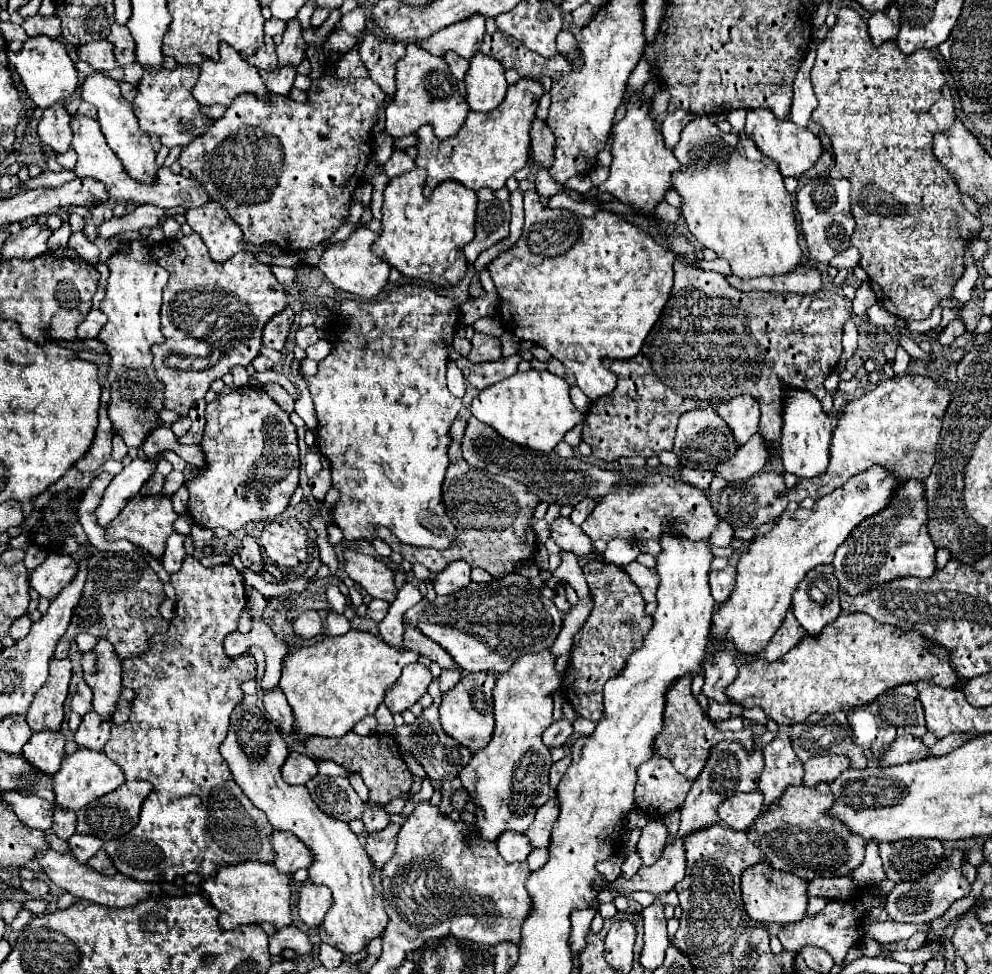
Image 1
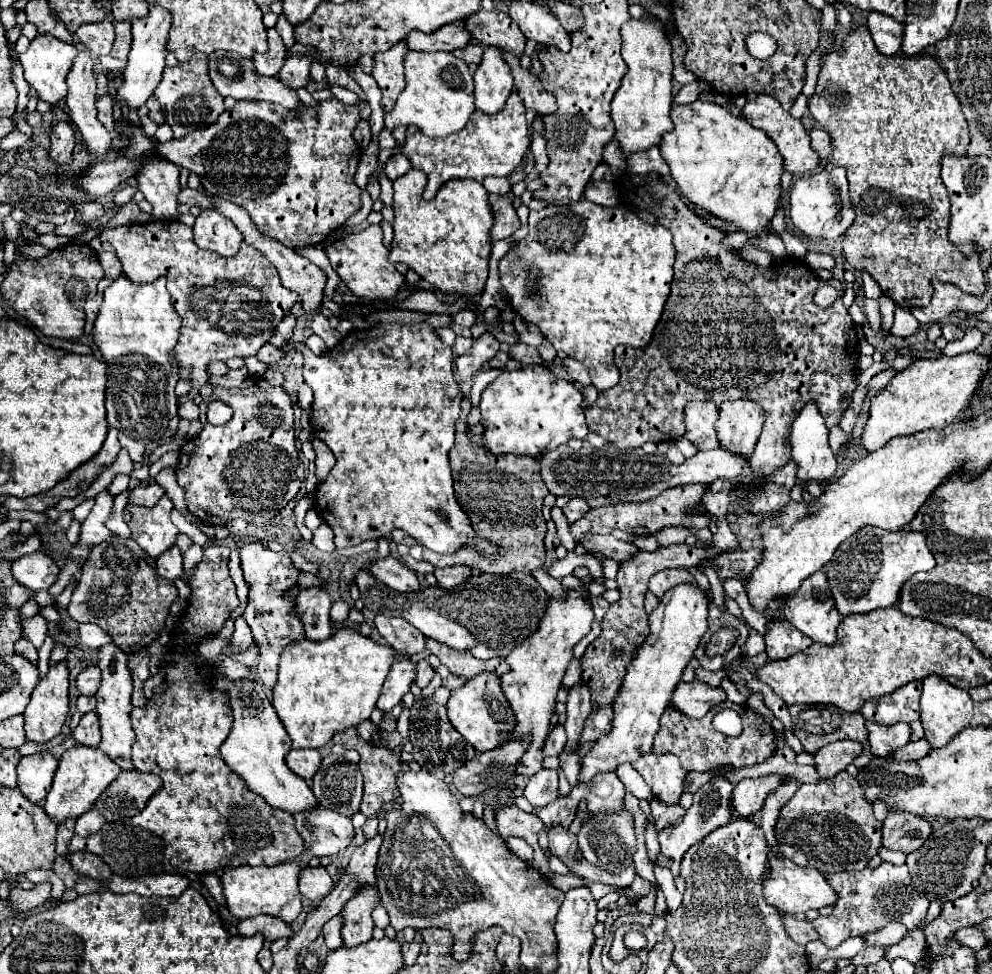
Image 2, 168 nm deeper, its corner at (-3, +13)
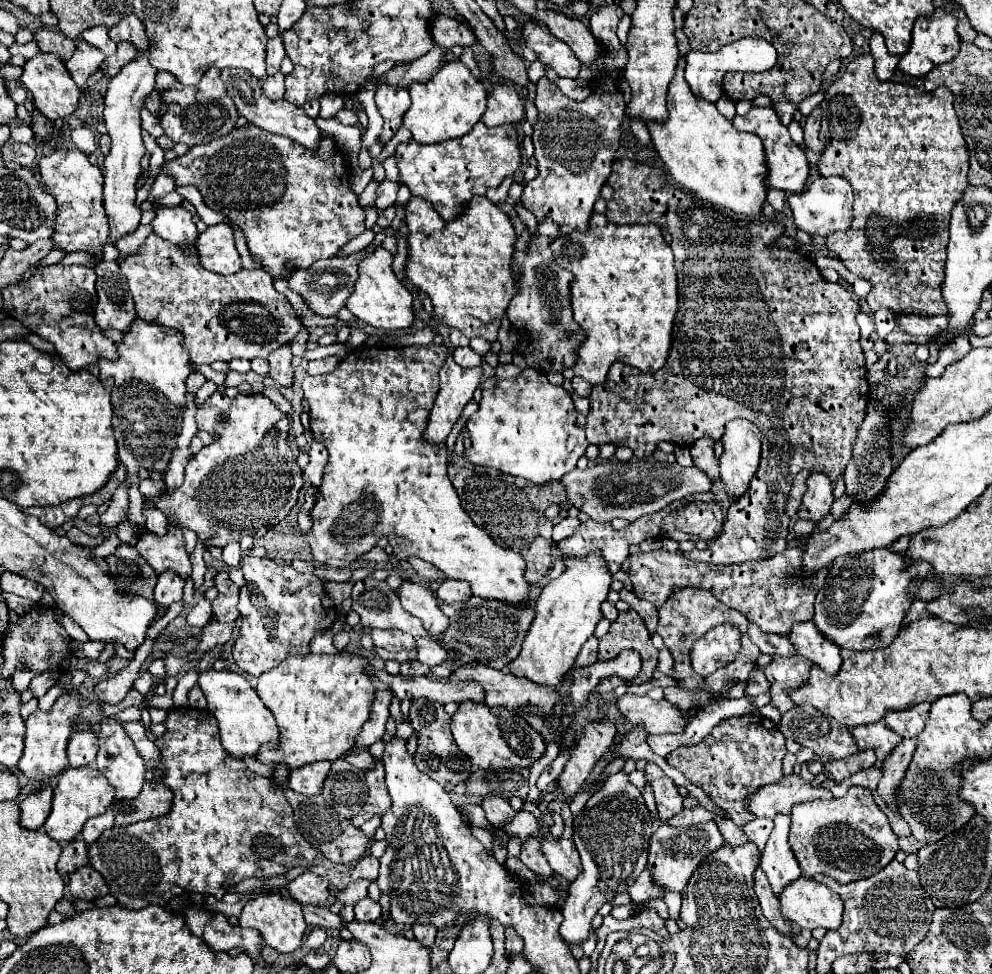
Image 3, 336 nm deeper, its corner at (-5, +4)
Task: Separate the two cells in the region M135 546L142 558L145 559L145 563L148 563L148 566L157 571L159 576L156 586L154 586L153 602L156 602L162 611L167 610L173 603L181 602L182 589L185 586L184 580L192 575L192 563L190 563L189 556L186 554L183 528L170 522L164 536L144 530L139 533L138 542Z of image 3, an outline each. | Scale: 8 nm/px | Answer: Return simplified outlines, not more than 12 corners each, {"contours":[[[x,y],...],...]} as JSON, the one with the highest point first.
{"contours":[[[183,528],[144,530],[136,550],[158,576],[192,575]],[[159,575],[153,602],[165,611],[181,602],[185,581]]]}

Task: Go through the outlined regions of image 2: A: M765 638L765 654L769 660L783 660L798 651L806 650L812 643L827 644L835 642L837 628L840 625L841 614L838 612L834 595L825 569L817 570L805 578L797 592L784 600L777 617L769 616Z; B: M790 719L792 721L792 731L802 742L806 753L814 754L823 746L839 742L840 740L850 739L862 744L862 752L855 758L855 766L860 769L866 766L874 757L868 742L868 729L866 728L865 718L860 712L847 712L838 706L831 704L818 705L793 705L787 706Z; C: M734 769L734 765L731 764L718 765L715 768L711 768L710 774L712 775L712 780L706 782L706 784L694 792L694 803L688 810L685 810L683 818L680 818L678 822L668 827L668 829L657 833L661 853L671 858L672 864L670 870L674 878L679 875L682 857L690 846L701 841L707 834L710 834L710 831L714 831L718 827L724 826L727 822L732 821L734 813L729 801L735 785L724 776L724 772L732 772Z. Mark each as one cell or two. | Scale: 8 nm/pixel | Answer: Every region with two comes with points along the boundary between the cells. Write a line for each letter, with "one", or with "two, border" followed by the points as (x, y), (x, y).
A: two, border (778, 616), (785, 617), (813, 642)
B: one
C: one

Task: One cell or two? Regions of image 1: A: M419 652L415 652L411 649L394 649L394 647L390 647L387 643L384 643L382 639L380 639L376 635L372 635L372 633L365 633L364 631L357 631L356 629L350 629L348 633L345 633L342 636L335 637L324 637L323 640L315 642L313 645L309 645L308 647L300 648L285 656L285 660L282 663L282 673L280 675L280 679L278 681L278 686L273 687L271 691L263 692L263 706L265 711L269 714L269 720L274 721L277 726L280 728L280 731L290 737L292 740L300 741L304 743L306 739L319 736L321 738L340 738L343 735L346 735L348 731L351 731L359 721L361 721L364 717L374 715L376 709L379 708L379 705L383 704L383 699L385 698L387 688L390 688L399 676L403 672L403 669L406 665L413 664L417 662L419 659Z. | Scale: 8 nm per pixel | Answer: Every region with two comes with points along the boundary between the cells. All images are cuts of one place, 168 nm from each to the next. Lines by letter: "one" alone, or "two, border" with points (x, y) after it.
A: two, border (278, 686), (290, 707), (293, 718), (292, 731), (296, 739)

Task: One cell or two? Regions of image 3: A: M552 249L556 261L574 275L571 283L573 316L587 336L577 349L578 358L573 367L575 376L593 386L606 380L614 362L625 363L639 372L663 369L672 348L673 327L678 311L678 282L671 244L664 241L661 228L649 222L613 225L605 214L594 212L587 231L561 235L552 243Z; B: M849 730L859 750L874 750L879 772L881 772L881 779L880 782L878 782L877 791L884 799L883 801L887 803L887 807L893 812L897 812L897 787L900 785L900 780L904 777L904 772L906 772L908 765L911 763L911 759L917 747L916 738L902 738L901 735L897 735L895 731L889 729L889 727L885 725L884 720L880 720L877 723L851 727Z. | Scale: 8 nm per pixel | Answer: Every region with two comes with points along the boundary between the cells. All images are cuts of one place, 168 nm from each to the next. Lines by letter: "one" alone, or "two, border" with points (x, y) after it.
A: one
B: two, border (902, 738), (890, 752), (878, 765)

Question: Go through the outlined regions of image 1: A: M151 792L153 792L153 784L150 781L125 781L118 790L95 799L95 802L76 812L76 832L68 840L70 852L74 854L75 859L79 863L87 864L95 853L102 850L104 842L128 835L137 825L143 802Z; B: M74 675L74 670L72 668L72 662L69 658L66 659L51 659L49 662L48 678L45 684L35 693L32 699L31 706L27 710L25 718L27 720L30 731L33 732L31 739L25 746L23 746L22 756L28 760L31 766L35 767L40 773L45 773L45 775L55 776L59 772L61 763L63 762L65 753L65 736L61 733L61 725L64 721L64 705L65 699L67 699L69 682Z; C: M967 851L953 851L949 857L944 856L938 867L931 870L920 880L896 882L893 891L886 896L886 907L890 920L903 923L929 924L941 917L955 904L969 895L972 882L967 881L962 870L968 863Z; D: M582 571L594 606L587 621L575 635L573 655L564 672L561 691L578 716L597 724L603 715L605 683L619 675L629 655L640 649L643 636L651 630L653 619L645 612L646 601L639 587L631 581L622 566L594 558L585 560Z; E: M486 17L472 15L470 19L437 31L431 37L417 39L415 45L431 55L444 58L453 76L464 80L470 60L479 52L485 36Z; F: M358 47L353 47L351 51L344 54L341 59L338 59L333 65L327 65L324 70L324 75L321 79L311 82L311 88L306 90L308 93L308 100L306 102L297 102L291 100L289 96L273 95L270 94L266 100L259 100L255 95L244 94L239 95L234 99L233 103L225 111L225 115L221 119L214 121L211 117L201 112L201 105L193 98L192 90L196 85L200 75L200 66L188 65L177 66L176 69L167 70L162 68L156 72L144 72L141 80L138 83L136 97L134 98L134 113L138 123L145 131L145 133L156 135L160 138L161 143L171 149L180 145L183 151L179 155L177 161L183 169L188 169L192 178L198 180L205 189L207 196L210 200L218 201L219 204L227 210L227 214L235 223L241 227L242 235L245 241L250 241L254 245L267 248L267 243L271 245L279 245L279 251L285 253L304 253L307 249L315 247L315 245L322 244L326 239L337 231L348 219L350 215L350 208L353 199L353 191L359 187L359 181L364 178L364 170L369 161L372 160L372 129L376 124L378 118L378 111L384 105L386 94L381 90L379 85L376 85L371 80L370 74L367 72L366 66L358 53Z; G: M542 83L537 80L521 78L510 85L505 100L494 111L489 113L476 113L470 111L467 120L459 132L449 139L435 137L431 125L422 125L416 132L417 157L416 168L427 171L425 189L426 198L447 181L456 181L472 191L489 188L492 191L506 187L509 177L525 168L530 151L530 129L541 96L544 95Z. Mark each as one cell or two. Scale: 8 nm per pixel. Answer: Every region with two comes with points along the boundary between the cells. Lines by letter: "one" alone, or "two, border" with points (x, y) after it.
A: two, border (76, 832), (95, 834), (104, 841)
B: two, border (60, 730), (43, 729), (33, 732)
C: one
D: one
E: two, border (444, 58), (451, 51), (469, 61)
F: two, border (214, 121), (202, 134), (193, 138), (182, 147)
G: one

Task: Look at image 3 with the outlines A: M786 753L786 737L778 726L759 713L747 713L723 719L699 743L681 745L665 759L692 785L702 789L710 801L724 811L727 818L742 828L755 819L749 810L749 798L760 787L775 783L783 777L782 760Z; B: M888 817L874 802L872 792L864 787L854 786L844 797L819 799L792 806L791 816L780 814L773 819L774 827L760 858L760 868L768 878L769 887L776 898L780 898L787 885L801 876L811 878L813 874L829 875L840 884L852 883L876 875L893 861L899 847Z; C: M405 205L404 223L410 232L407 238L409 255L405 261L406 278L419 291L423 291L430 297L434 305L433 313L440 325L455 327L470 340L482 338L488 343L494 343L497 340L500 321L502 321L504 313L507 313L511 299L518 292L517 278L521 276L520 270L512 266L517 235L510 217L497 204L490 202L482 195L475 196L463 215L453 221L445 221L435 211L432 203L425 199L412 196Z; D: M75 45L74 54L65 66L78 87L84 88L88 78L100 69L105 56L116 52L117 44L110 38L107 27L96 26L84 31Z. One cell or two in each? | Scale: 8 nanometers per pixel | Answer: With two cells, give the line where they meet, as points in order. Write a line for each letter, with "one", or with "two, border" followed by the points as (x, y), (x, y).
A: one
B: two, border (791, 816), (788, 844), (803, 875)
C: one
D: two, border (82, 38), (94, 46), (105, 55)

